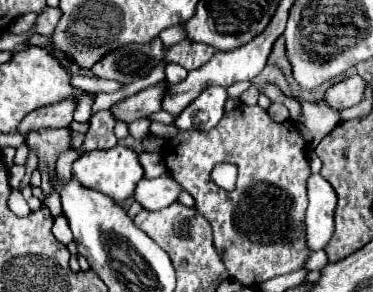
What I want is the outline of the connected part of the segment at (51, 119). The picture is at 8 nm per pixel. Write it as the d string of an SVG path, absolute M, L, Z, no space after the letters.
M71 99L59 101L55 105L49 107L41 107L31 111L17 127L17 131L21 135L27 135L29 131L37 131L37 129L51 129L51 127L69 127L71 117L73 117L73 109L75 103Z

